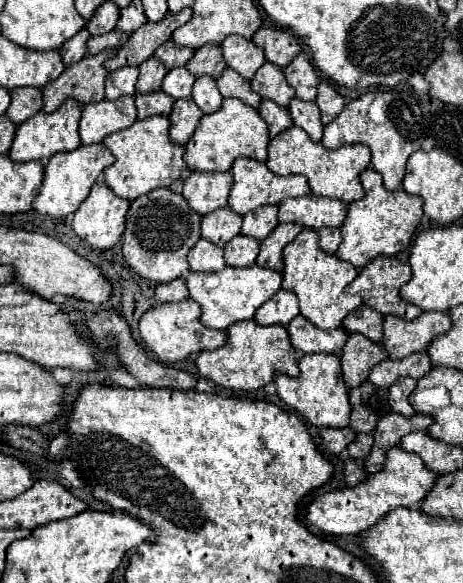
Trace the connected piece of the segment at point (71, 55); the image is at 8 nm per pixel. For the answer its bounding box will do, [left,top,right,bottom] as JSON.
[59,29,89,65]

